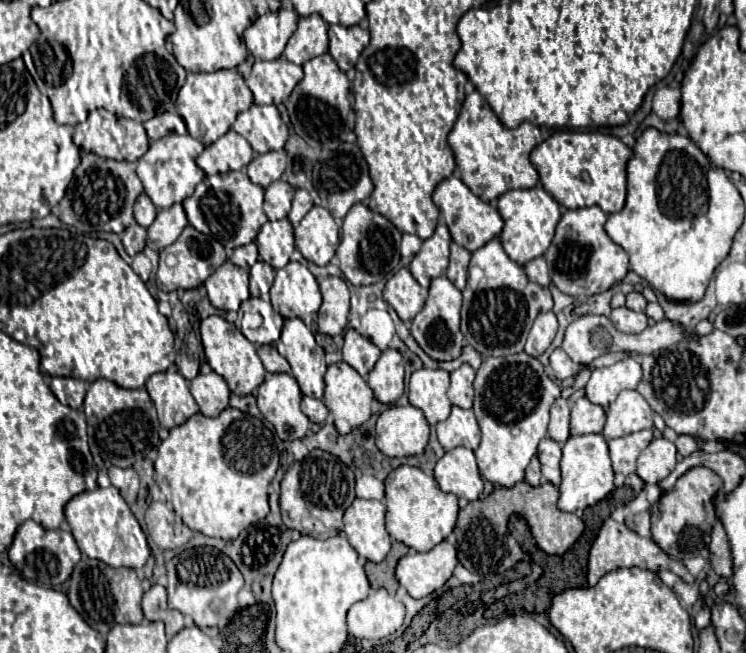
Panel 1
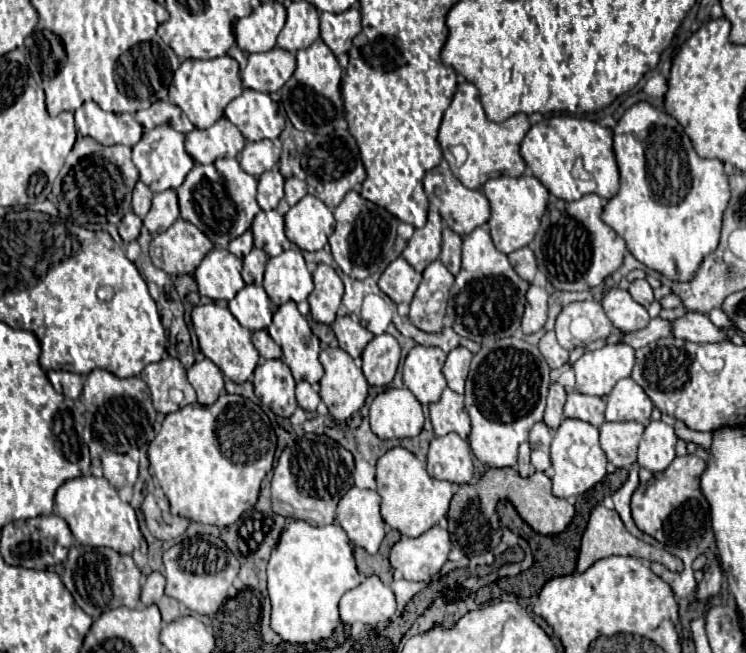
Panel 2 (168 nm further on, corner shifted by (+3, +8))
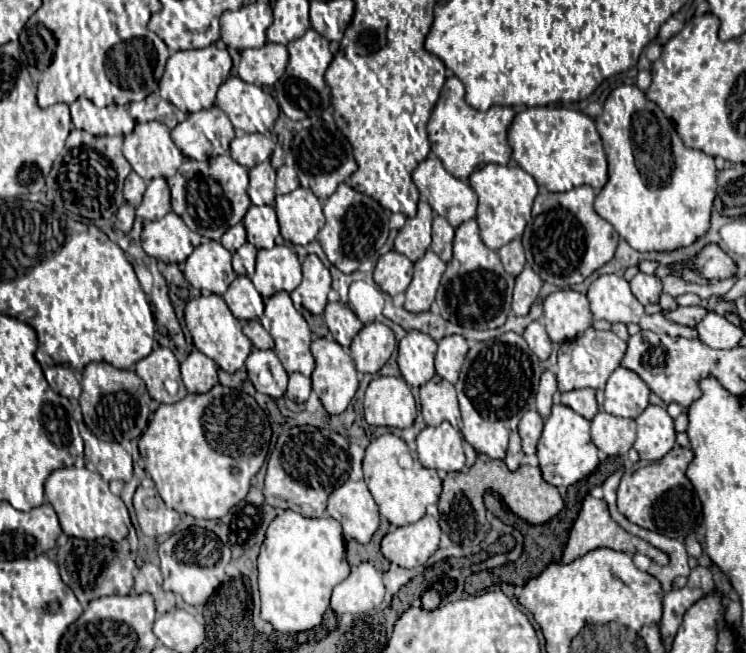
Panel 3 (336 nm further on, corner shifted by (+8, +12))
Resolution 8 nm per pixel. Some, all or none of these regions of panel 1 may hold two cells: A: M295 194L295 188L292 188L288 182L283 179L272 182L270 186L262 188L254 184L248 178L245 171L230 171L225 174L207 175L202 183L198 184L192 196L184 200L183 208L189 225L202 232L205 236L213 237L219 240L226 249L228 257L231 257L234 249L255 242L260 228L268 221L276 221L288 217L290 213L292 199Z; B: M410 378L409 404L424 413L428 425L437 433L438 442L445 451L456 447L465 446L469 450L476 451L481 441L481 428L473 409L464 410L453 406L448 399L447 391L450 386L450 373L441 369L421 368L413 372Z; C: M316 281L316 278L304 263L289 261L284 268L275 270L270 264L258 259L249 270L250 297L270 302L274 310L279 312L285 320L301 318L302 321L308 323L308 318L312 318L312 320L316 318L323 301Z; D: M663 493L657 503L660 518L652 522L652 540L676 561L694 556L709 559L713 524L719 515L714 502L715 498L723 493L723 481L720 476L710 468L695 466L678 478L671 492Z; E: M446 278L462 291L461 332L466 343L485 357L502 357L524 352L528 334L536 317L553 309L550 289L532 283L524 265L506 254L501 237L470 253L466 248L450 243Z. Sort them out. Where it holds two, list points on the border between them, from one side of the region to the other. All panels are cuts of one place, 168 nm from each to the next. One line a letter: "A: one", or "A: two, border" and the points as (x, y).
A: two, border (265, 188), (262, 208), (268, 220)
B: two, border (453, 406), (447, 418), (440, 421), (433, 428)
C: two, border (275, 270), (274, 278), (268, 291), (270, 301)
D: one
E: two, border (471, 253), (467, 272), (463, 291)

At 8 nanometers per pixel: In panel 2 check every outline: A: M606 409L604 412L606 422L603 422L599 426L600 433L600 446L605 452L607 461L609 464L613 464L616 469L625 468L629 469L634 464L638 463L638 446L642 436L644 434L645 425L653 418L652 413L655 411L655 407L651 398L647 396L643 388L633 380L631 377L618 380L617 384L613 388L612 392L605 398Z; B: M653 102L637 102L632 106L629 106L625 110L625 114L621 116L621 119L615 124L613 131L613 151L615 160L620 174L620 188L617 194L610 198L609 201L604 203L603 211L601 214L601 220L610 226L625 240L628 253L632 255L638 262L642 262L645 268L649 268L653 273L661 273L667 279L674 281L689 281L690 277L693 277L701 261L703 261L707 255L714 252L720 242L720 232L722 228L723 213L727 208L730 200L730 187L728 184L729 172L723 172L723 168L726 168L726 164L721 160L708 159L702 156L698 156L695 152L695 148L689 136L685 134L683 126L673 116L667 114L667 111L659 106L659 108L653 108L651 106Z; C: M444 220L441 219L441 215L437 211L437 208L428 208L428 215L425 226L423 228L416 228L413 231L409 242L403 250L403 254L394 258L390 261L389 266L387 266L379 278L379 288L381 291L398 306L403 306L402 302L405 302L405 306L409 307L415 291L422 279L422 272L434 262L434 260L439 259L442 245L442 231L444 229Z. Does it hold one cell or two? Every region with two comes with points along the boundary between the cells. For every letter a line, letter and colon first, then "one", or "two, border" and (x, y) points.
A: two, border (606, 421), (634, 420), (644, 425)
B: one
C: two, border (402, 254), (411, 265), (421, 273)

